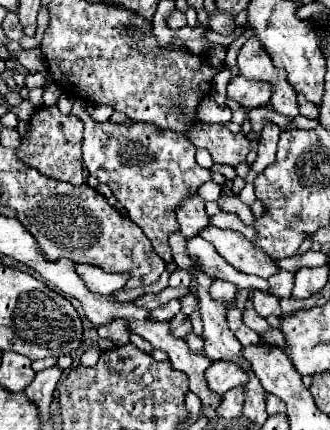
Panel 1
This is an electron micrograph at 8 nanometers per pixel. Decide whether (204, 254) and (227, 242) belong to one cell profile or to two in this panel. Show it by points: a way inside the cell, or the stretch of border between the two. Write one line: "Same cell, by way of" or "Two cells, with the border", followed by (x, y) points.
Two cells, with the border (200, 235), (204, 240), (212, 244), (216, 252), (236, 270), (244, 274), (259, 276), (261, 279), (268, 281)

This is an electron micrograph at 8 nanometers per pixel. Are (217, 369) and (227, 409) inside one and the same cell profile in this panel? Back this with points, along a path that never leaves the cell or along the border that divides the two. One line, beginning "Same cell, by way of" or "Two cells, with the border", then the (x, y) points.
Two cells, with the border (220, 398), (224, 397), (224, 394), (227, 394), (232, 388), (237, 388), (238, 386), (243, 387)

